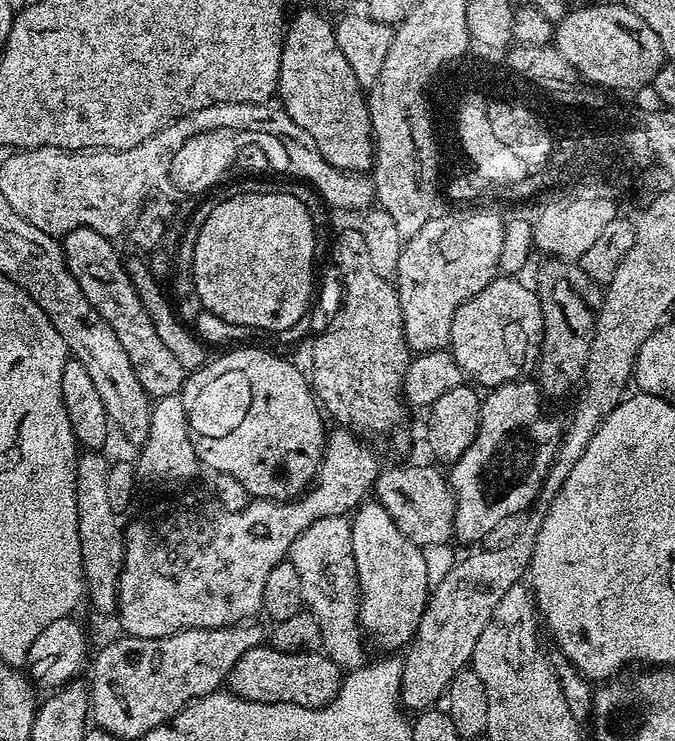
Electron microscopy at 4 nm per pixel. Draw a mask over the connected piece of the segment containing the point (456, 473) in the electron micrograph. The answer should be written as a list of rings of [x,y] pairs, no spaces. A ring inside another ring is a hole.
[[[521,378],[499,384],[483,397],[480,406],[480,429],[476,432],[474,442],[462,454],[462,458],[451,465],[450,483],[456,496],[455,539],[483,541],[484,535],[502,518],[520,516],[534,504],[540,493],[547,472],[555,460],[559,449],[562,424],[551,420],[544,413],[545,401],[535,379]]]

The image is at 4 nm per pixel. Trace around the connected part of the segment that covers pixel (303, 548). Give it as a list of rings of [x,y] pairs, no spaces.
[[[342,516],[314,521],[294,538],[287,559],[302,578],[302,598],[320,627],[323,651],[341,670],[361,667],[365,663],[365,637],[360,627],[360,580],[356,576],[351,523]]]

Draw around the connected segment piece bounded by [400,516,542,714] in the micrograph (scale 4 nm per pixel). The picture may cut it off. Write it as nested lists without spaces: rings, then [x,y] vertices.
[[[532,516],[528,532],[519,529],[518,534],[502,546],[481,547],[480,552],[470,553],[465,560],[457,559],[446,578],[431,589],[418,630],[412,635],[412,642],[403,653],[405,656],[402,656],[404,669],[400,675],[400,702],[409,713],[433,707],[436,699],[447,693],[453,678],[469,667],[474,646],[478,646],[478,638],[482,630],[486,630],[486,622],[490,622],[498,602],[502,602],[502,594],[506,594],[510,586],[521,583],[531,569],[536,549],[532,543],[532,532],[541,530],[540,516]]]

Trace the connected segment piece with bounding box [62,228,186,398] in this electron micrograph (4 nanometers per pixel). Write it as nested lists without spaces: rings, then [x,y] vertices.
[[[76,228],[63,237],[64,257],[68,259],[70,274],[78,282],[82,294],[86,294],[86,302],[98,310],[98,314],[110,326],[126,350],[126,358],[142,384],[142,390],[150,398],[175,396],[183,389],[186,373],[184,368],[174,359],[174,354],[166,350],[162,338],[154,331],[154,322],[150,322],[150,314],[146,306],[138,298],[134,286],[128,277],[125,261],[120,261],[116,248],[109,237],[98,234],[89,228]]]

